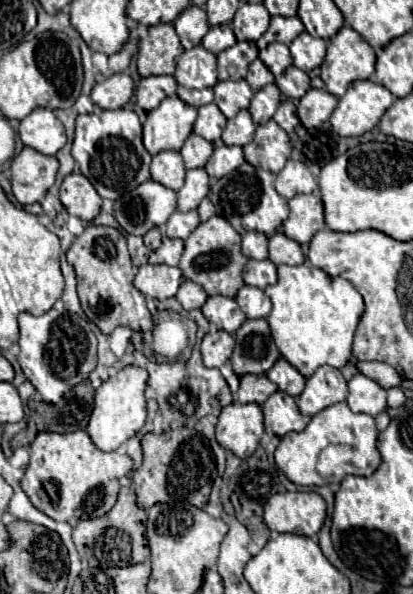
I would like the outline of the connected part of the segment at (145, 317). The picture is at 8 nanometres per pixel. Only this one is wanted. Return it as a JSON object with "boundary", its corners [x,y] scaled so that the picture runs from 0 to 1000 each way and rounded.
{"boundary":[[[213,379],[194,399],[165,419],[165,443],[184,453],[189,500],[199,520],[223,544],[242,551],[247,561],[271,561],[281,551],[300,547],[324,557],[368,554],[368,530],[354,517],[349,497],[320,480],[324,456],[315,443],[315,426],[300,396],[276,382]]]}

